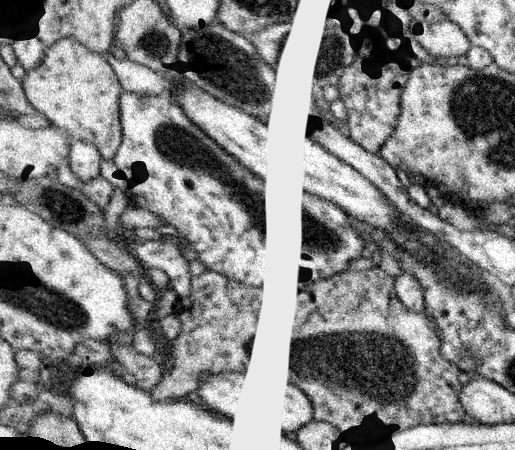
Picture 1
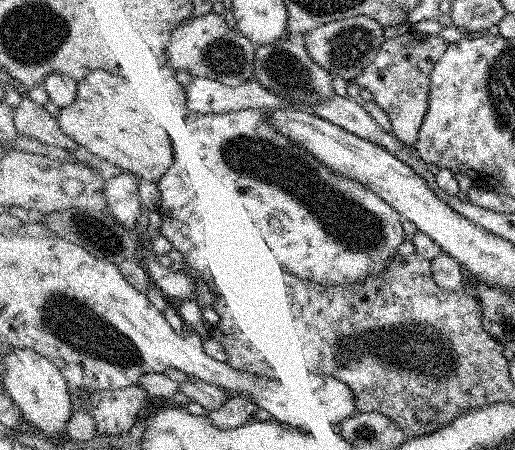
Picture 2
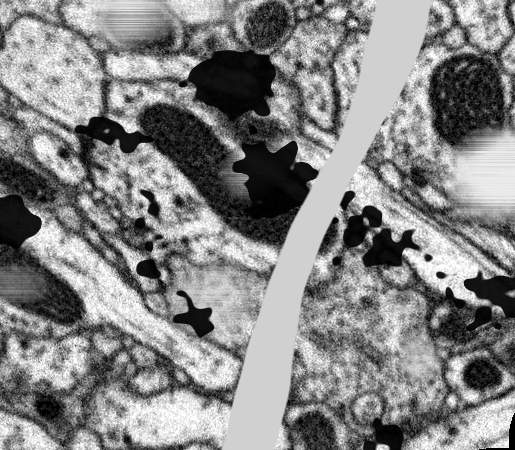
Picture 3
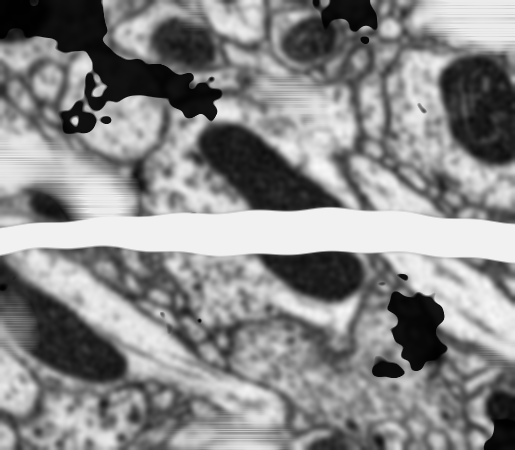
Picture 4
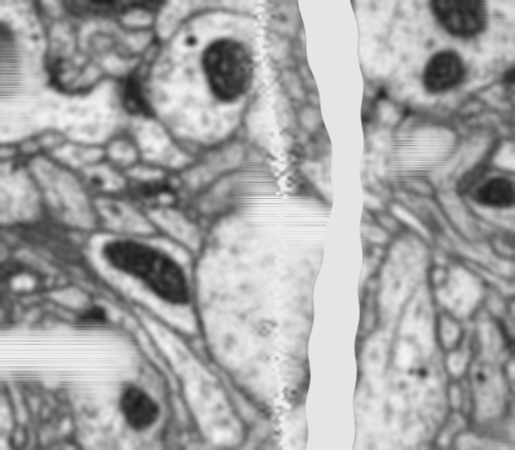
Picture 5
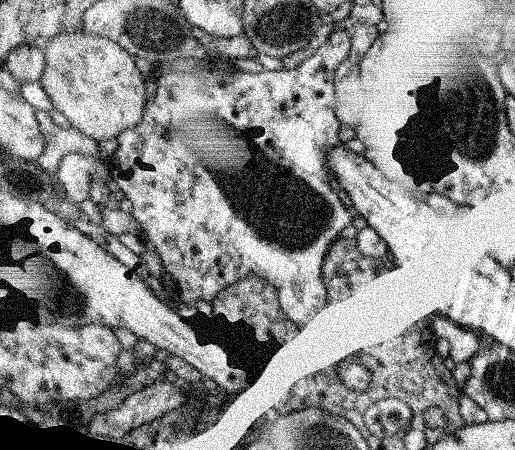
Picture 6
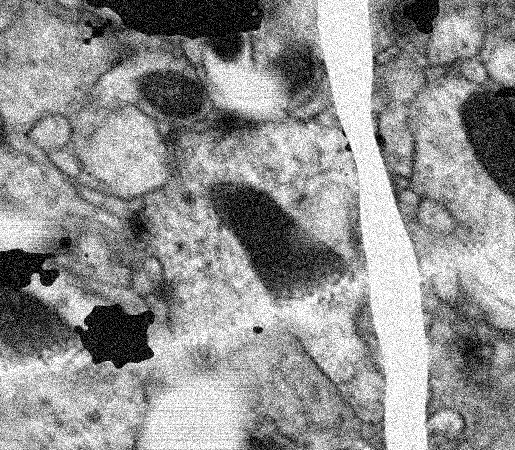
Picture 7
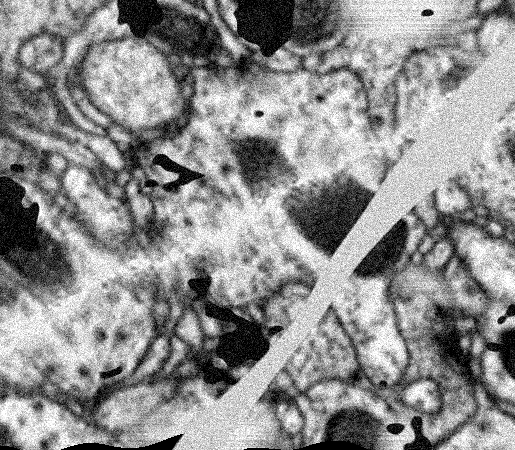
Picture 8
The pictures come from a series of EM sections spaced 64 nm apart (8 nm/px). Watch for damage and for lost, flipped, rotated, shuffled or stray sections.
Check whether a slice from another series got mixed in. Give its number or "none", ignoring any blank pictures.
5

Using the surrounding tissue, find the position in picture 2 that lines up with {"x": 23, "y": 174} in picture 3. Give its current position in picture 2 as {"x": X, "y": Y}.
{"x": 87, "y": 225}

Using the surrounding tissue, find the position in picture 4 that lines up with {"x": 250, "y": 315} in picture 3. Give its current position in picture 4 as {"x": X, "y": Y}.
{"x": 305, "y": 359}

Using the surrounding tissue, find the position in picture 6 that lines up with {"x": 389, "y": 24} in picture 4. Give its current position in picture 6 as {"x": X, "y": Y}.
{"x": 366, "y": 8}

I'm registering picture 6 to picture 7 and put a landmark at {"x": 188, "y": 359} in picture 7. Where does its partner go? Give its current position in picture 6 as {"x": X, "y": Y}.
{"x": 158, "y": 311}

